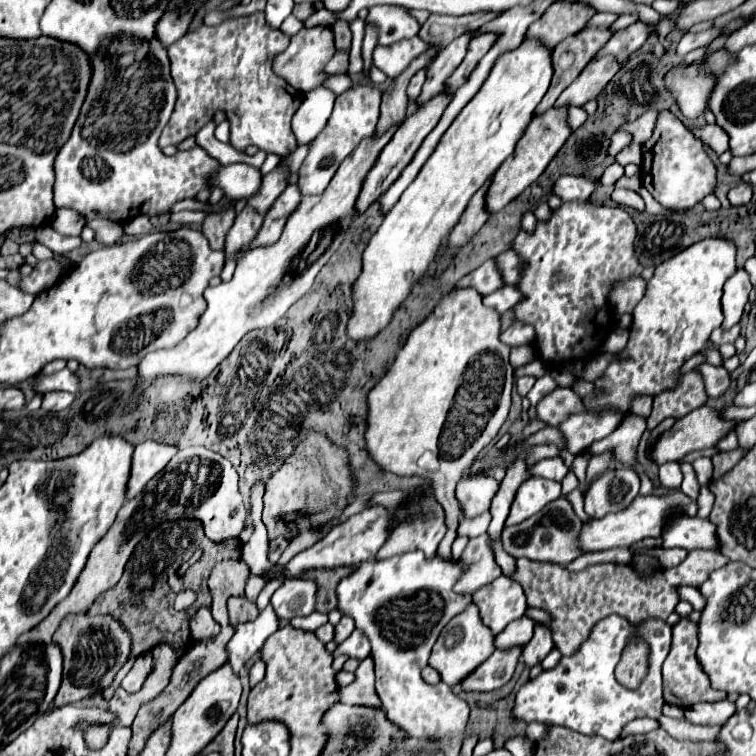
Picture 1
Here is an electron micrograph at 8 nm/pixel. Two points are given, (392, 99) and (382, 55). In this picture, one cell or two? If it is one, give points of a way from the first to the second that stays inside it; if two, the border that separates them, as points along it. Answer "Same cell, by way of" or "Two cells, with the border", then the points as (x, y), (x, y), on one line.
Two cells, with the border (389, 81), (396, 79), (397, 76), (400, 76), (409, 67), (409, 64), (412, 64), (413, 60), (417, 59), (417, 56), (423, 55), (431, 46)

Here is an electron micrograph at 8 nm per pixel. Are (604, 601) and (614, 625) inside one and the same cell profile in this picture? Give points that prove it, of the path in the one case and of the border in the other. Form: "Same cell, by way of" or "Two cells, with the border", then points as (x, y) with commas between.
Two cells, with the border (594, 626), (597, 622), (600, 622), (600, 619), (618, 614), (627, 619), (628, 623), (631, 623), (631, 626), (634, 628)

